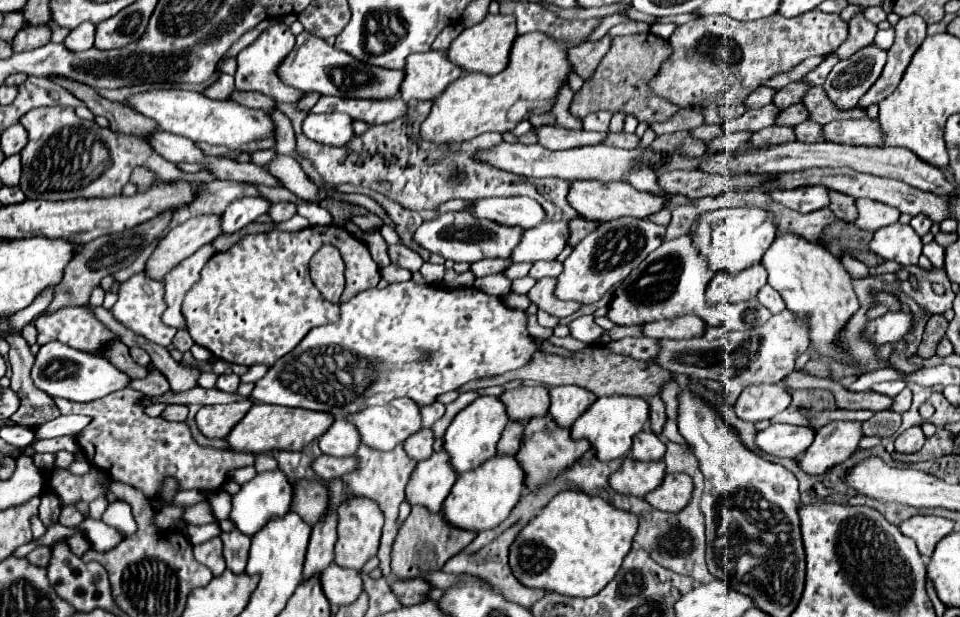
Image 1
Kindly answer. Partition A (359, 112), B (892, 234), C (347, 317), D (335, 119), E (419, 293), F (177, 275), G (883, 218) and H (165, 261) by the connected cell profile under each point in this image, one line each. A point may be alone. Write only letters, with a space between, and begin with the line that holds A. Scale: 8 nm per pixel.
A
B
C E
D
F
G
H

